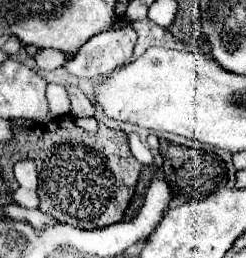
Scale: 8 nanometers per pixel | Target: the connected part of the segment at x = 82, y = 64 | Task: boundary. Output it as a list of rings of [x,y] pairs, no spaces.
[[[131,25],[125,29],[101,33],[97,37],[91,37],[85,43],[85,49],[81,49],[77,57],[67,61],[65,69],[69,71],[69,75],[79,79],[91,79],[109,73],[131,59],[135,41],[137,33]]]

